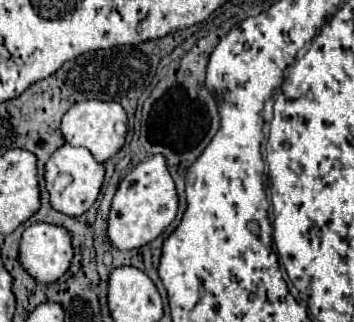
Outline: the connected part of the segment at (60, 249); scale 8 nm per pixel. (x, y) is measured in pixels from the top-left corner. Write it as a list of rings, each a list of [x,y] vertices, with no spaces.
[[[36,222],[24,230],[20,240],[20,262],[32,278],[42,284],[56,282],[74,256],[70,232],[46,222]]]

